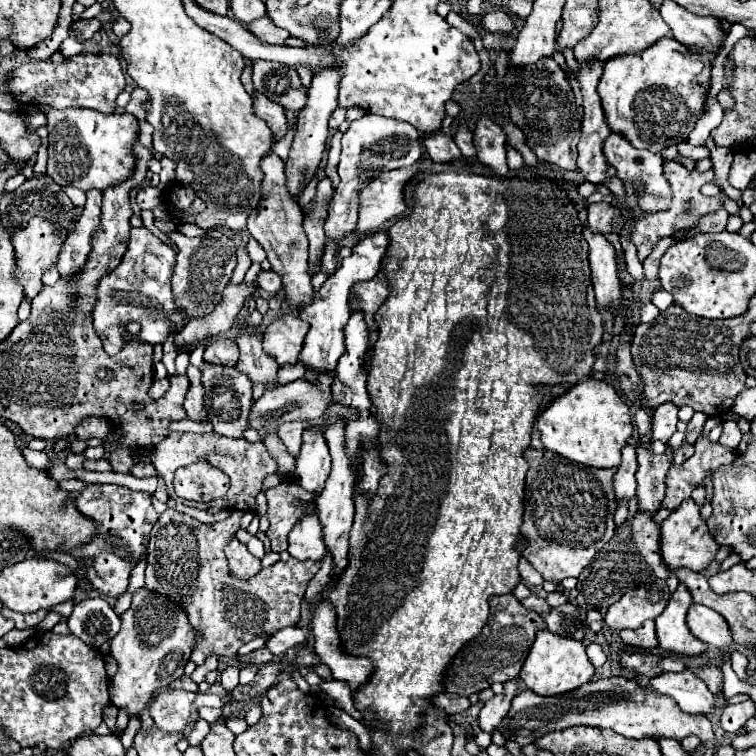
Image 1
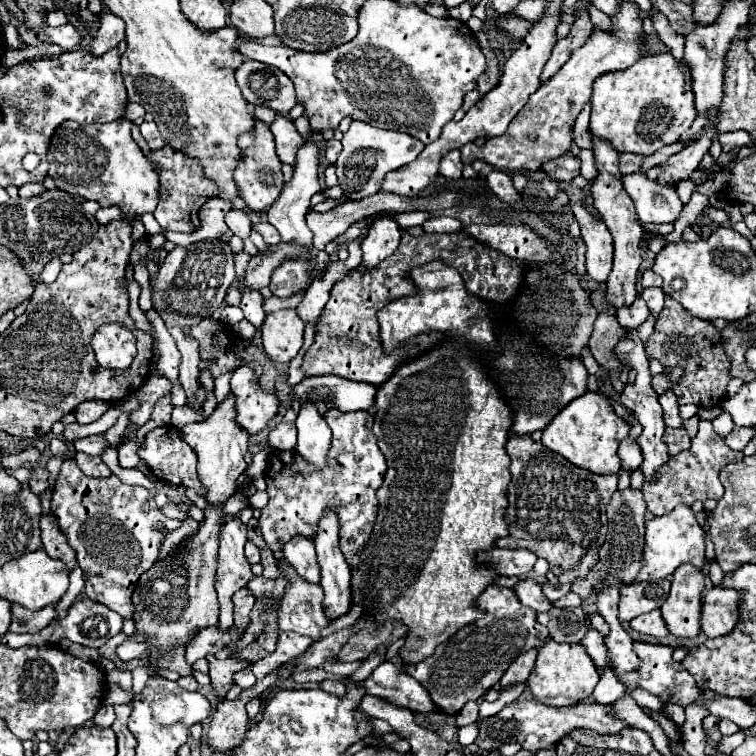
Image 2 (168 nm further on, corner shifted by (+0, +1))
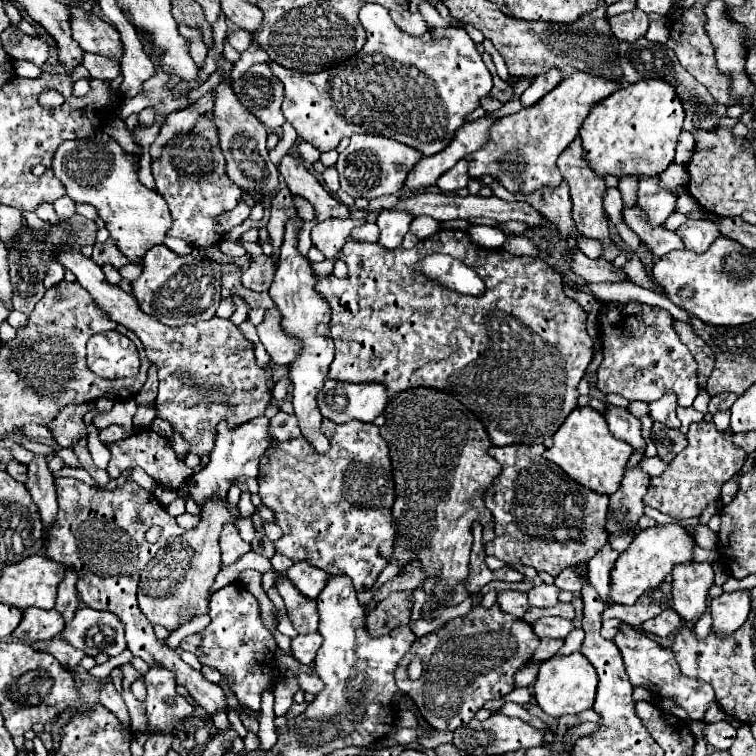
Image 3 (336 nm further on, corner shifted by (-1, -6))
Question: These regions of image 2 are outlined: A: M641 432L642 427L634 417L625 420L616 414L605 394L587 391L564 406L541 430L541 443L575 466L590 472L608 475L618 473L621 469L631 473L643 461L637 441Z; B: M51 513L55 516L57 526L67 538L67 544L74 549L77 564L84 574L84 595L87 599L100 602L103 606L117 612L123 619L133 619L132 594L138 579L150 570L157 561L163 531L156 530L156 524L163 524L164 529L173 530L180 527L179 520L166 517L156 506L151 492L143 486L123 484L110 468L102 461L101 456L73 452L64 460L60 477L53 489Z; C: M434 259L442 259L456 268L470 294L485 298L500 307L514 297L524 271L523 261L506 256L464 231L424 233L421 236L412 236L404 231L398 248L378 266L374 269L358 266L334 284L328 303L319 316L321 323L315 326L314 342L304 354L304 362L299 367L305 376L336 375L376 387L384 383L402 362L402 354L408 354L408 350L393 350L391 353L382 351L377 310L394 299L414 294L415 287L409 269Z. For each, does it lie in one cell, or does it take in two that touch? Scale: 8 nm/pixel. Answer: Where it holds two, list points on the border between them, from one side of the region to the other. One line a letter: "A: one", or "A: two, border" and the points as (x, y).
A: two, border (628, 420), (629, 432), (619, 442), (616, 451), (621, 469)
B: two, border (72, 455), (77, 465), (91, 476), (105, 477), (112, 474)
C: one

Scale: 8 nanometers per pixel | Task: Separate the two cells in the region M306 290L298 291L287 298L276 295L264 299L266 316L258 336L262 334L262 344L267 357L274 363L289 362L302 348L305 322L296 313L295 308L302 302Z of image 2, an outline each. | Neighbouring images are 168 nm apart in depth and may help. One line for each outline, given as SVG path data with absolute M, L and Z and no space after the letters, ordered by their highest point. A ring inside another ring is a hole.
M306 290L298 291L287 298L277 298L276 295L269 296L264 299L263 308L267 313L277 312L281 309L295 309L302 302L304 295L306 295Z
M281 309L266 313L258 336L262 334L262 344L267 357L274 363L289 362L302 348L305 322L295 309Z

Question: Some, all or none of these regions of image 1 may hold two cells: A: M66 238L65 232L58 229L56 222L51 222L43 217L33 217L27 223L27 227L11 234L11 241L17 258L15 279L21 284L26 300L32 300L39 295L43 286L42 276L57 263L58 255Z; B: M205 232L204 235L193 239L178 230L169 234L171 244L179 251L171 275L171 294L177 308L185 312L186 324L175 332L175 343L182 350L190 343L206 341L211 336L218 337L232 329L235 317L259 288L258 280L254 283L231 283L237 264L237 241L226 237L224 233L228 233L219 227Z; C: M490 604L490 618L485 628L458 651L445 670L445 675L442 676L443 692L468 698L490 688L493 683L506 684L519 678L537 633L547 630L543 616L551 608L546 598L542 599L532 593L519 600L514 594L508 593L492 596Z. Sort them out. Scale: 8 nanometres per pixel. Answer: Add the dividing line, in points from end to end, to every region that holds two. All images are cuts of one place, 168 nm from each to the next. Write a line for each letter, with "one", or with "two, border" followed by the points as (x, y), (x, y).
A: one
B: two, border (230, 281), (221, 293), (220, 300), (210, 312), (201, 317), (192, 317), (186, 323)
C: two, border (520, 600), (527, 609), (534, 610), (542, 616)

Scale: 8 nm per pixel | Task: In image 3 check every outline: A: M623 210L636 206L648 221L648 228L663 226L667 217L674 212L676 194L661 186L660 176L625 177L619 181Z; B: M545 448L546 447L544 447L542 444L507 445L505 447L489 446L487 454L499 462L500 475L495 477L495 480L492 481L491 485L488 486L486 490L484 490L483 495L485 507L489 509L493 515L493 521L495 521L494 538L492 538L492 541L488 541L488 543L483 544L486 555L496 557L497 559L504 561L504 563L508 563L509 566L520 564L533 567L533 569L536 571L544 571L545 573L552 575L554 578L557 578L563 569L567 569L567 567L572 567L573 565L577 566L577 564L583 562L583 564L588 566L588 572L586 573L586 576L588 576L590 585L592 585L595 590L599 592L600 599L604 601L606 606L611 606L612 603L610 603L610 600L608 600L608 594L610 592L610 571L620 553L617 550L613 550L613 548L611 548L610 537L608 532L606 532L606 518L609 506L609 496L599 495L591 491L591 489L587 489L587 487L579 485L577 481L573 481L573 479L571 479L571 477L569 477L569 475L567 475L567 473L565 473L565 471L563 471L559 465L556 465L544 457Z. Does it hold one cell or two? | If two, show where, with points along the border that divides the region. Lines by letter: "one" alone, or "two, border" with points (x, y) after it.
A: two, border (639, 178), (635, 193), (635, 205)
B: two, border (609, 539), (595, 552), (587, 564)

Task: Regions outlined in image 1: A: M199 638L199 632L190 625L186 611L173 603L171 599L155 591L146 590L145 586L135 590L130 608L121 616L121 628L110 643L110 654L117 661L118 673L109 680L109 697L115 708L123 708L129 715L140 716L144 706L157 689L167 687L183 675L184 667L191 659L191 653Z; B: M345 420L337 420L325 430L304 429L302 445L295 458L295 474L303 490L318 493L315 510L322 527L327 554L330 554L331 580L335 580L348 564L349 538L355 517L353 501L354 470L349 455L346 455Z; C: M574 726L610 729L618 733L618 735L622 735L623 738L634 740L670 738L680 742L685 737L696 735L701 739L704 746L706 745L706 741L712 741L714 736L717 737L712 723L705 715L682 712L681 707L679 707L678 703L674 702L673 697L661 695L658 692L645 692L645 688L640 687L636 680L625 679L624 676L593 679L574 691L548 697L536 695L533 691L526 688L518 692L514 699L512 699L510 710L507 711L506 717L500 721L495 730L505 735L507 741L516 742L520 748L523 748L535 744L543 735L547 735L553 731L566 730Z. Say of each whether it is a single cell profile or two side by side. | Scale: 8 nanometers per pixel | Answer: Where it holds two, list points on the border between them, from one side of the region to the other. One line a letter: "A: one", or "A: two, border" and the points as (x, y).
A: one
B: two, border (323, 430), (322, 436), (326, 441), (330, 456), (330, 472), (323, 488), (318, 493)
C: one

